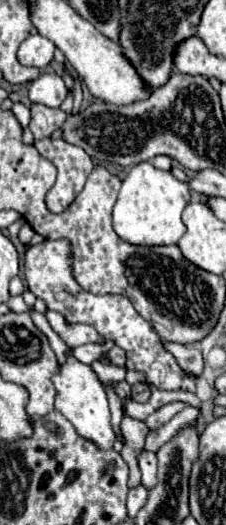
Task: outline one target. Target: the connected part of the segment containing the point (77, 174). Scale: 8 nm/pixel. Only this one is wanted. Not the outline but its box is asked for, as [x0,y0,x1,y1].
[35,137,93,213]

